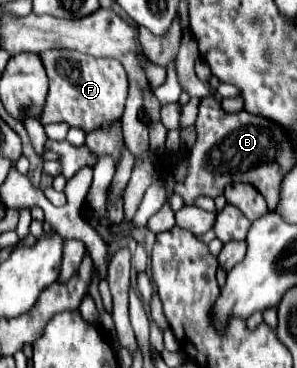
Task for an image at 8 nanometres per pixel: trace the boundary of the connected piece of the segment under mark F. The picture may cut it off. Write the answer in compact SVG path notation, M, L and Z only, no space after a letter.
M52 49L38 53L48 79L50 91L42 111L42 125L64 121L70 127L82 127L86 133L96 129L104 121L120 119L128 97L128 79L124 67L116 59L96 59L84 53Z

